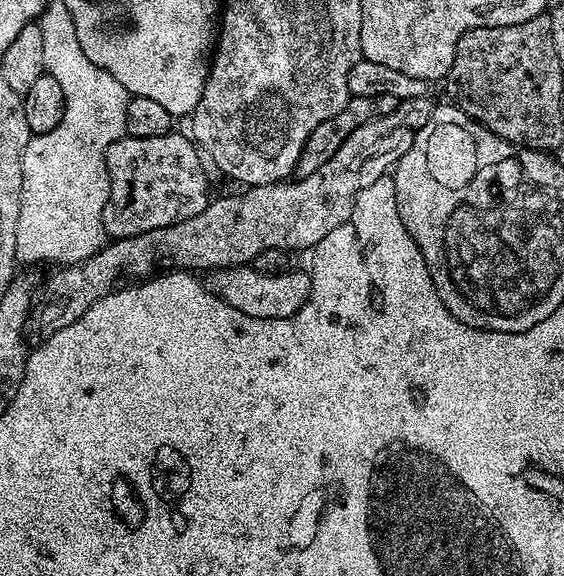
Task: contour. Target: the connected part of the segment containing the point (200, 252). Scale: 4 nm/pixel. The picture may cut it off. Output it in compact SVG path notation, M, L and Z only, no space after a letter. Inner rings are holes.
M431 98L427 99L402 99L396 104L393 111L385 111L368 119L322 165L322 169L314 169L314 173L293 178L291 181L283 183L267 183L261 187L247 188L245 195L228 195L225 199L213 198L198 217L190 217L186 221L178 221L174 225L166 225L162 229L150 229L146 233L138 233L134 237L125 239L112 239L105 242L100 251L96 251L90 257L86 257L80 263L69 263L61 266L48 280L39 284L38 290L34 295L34 302L28 316L27 330L31 338L36 341L48 339L58 329L78 321L90 305L94 305L102 297L111 295L117 290L119 281L123 275L133 275L133 280L144 281L157 273L167 273L169 271L186 271L189 273L210 273L221 267L235 267L239 265L251 264L262 253L262 249L282 249L289 253L304 251L315 248L316 244L326 237L326 233L331 233L333 229L338 229L348 220L348 212L351 211L358 193L366 189L366 185L374 185L378 177L389 174L393 166L393 156L384 155L388 151L388 146L392 143L392 138L399 131L404 131L407 127L419 129L428 123L428 118L434 114L434 103Z

